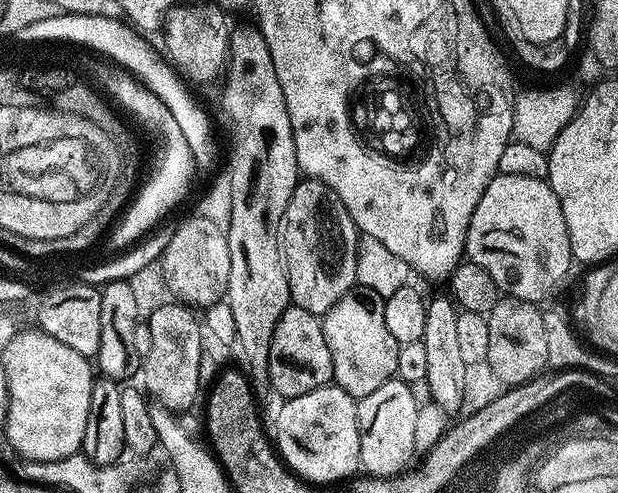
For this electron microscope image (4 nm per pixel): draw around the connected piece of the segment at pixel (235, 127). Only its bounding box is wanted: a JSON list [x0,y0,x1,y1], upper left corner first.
[221,26,301,387]

